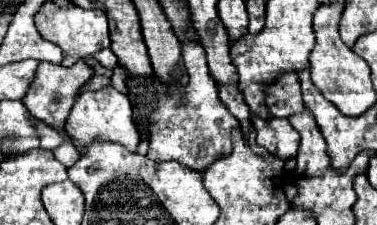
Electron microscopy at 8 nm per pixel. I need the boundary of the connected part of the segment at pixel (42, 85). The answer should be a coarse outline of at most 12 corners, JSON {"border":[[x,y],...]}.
{"border":[[85,59],[41,63],[23,103],[63,131],[77,91],[93,77]]}

